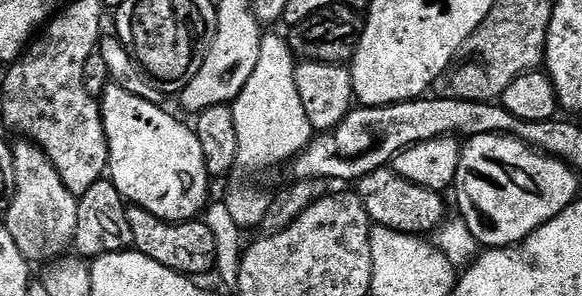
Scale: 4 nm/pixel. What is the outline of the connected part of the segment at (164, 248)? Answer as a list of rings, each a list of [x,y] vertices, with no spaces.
[[[133,205],[127,206],[126,212],[128,225],[132,225],[133,250],[140,252],[144,257],[152,257],[152,261],[181,275],[199,277],[198,275],[211,274],[215,270],[216,242],[208,225],[203,221],[171,223]]]

